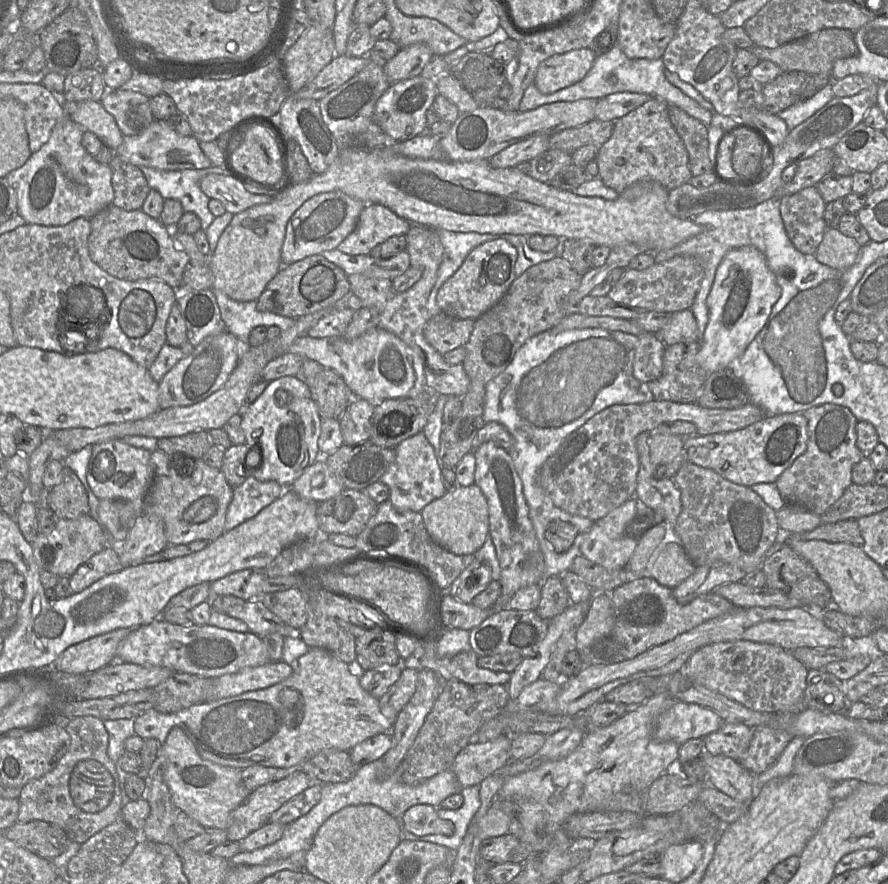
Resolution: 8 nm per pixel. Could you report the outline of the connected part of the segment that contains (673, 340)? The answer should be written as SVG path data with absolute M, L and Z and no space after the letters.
M690 309L673 313L658 336L666 346L697 340L697 320Z

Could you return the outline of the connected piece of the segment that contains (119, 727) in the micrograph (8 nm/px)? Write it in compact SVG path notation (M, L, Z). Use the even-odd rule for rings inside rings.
M134 719L102 720L108 732L107 754L115 766L119 787L125 786L127 773L120 765L119 759L123 753L124 741L135 734Z

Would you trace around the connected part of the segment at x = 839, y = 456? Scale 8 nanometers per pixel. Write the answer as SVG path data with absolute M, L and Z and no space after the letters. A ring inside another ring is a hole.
M831 403L801 413L807 419L809 437L806 450L778 476L774 484L785 503L801 505L821 516L852 483L852 468L863 457L856 445L858 420L848 408Z

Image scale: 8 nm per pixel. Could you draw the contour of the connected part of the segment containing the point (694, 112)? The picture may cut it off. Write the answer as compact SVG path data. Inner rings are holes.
M615 45L608 52L596 56L586 76L569 87L560 89L552 94L542 94L534 83L528 86L520 100L518 111L526 112L555 102L572 102L587 98L600 100L617 92L633 92L648 94L651 97L663 100L668 105L677 106L702 122L706 127L710 126L712 124L712 112L703 108L695 100L672 85L665 76L665 70L666 67L662 59L631 59L625 55L618 45Z

